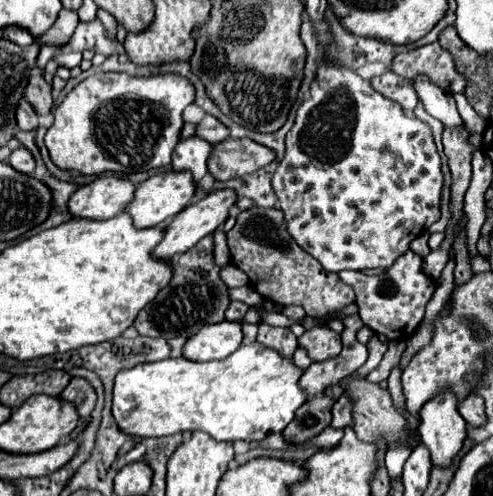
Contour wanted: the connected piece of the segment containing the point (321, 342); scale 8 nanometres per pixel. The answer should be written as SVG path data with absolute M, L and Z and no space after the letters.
M315 326L315 328L307 330L299 338L299 344L307 348L311 360L315 360L315 362L335 358L343 350L341 334L333 332L329 326Z

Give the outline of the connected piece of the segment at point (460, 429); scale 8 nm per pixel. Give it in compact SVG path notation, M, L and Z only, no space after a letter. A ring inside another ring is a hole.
M441 390L419 410L421 442L429 448L433 464L449 466L467 436L467 424L459 414L457 404L459 398L455 392Z

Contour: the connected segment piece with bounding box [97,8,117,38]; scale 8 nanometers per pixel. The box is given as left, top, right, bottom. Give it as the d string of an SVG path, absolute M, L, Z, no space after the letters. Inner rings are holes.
M97 8L97 18L103 22L103 26L107 28L109 36L113 38L115 36L115 24L117 24L117 20L107 10L103 10L103 8Z

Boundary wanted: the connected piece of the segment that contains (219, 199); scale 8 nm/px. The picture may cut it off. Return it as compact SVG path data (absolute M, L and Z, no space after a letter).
M225 188L225 190L213 190L209 192L205 198L189 204L189 208L185 208L183 212L179 212L171 222L169 226L165 228L165 238L159 242L159 246L153 250L157 258L163 258L163 260L169 260L173 258L175 254L183 254L185 250L193 248L203 236L207 234L213 234L225 220L227 220L227 214L229 210L235 206L237 202L237 194L235 190L231 188Z

